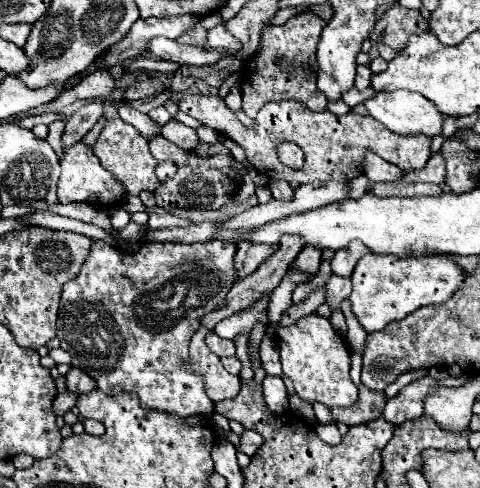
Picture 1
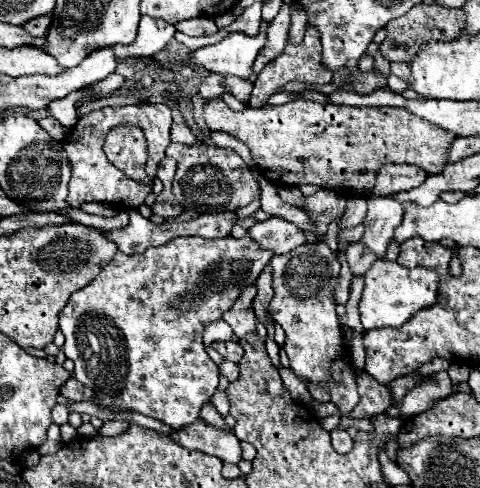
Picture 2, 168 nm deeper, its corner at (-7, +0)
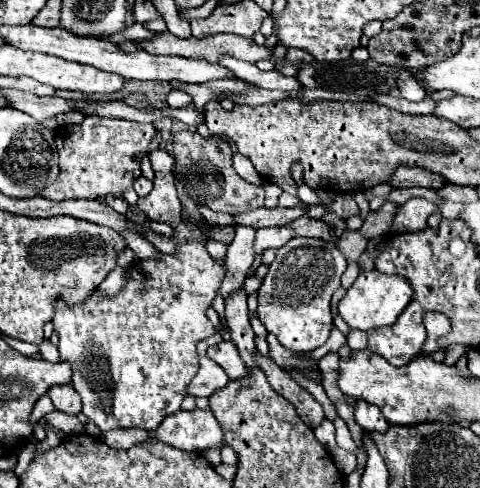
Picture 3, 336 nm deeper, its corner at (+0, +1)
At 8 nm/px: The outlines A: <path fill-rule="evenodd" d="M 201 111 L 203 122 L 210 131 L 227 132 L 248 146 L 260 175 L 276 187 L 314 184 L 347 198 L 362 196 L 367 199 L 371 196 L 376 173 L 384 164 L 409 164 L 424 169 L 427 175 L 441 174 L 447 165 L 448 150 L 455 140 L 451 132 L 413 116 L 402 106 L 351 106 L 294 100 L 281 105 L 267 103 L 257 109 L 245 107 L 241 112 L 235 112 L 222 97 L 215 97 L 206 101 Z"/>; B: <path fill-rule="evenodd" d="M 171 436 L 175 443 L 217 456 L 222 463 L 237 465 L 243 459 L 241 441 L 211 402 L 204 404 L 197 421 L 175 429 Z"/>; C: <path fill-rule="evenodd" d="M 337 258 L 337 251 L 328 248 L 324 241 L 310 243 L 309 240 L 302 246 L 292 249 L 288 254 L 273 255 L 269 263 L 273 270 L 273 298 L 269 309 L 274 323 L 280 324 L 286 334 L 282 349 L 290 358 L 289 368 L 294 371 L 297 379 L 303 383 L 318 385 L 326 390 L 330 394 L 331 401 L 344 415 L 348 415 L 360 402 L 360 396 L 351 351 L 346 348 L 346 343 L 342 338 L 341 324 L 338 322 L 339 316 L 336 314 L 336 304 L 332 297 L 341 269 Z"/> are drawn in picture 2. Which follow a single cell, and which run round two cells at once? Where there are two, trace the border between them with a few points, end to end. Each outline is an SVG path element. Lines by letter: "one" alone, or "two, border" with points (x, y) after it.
A: one
B: two, border (199, 419), (220, 429), (232, 431)
C: one

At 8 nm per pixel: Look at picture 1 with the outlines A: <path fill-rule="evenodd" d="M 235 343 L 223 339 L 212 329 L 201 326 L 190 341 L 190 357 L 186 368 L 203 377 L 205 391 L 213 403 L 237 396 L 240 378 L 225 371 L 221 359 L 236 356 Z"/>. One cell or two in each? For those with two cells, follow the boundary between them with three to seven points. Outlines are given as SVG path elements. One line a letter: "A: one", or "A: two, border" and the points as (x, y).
A: two, border (212, 330), (204, 338), (204, 341), (220, 359)

